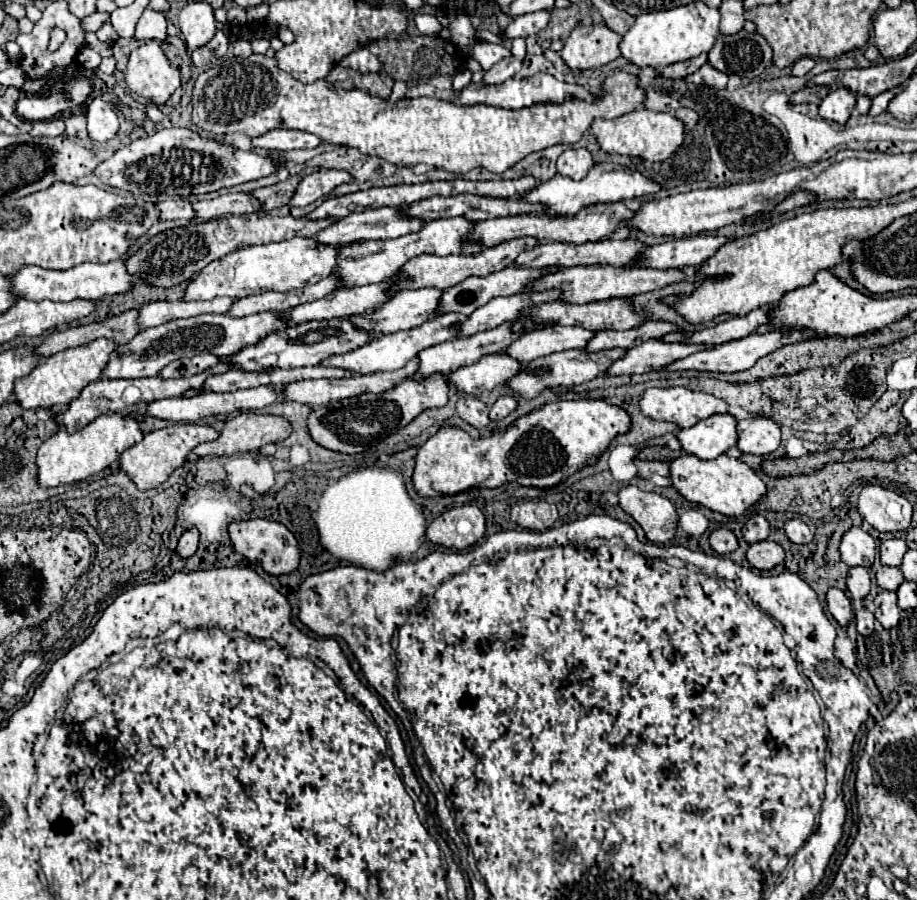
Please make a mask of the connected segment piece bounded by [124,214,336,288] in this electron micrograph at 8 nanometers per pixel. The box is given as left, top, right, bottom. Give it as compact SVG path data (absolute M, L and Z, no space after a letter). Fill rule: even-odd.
M262 214L262 216L254 216L250 220L244 220L240 216L222 216L210 222L192 222L188 226L180 226L180 228L172 228L166 232L160 232L152 238L148 238L148 242L138 248L134 254L130 254L124 264L126 270L130 270L130 274L134 274L134 278L144 280L150 286L156 288L170 288L174 284L182 284L186 280L190 280L196 272L200 272L206 264L210 264L212 260L218 260L238 248L244 246L252 246L252 244L266 244L266 242L284 242L290 240L294 236L306 236L312 238L318 230L330 226L332 222L336 222L334 218L326 218L326 220L308 220L308 218L276 218L270 214Z

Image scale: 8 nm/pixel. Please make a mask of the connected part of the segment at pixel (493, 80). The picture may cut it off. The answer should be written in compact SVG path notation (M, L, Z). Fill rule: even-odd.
M510 56L510 58L504 58L502 62L494 64L490 70L484 72L484 78L482 78L482 84L502 84L506 82L508 78L512 78L514 72L520 70L520 62Z

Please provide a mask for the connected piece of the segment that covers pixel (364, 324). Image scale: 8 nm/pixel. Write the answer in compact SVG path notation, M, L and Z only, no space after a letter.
M420 288L420 290L402 290L396 292L392 298L388 298L382 306L378 306L376 310L364 312L364 314L352 314L346 320L356 328L356 330L366 330L370 334L394 334L400 330L410 330L414 326L420 326L428 320L434 320L436 316L436 304L440 298L440 290L436 288Z

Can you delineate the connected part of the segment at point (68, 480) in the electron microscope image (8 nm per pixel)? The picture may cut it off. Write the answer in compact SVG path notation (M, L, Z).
M106 414L84 426L82 430L68 434L66 430L58 430L52 438L48 438L36 456L38 466L38 484L42 488L56 488L66 484L78 484L86 478L98 474L100 470L108 468L112 462L118 460L118 456L140 442L144 432L138 426L138 420L124 418L122 414Z

